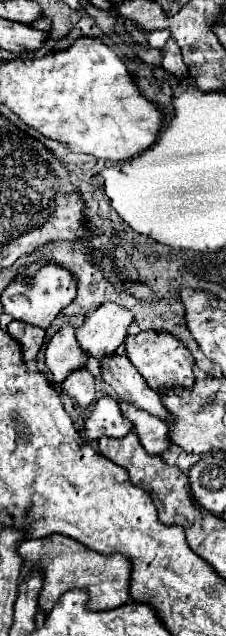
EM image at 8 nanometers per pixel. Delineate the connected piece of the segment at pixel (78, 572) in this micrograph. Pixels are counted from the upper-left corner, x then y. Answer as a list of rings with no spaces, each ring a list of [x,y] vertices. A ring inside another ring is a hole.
[[[48,535],[44,539],[26,539],[18,545],[18,555],[24,559],[24,567],[28,573],[38,571],[44,579],[42,591],[38,597],[38,609],[42,615],[48,615],[56,603],[56,599],[70,591],[82,589],[88,593],[88,609],[116,609],[130,601],[128,581],[130,581],[130,561],[122,555],[100,555],[76,539],[66,535]]]

